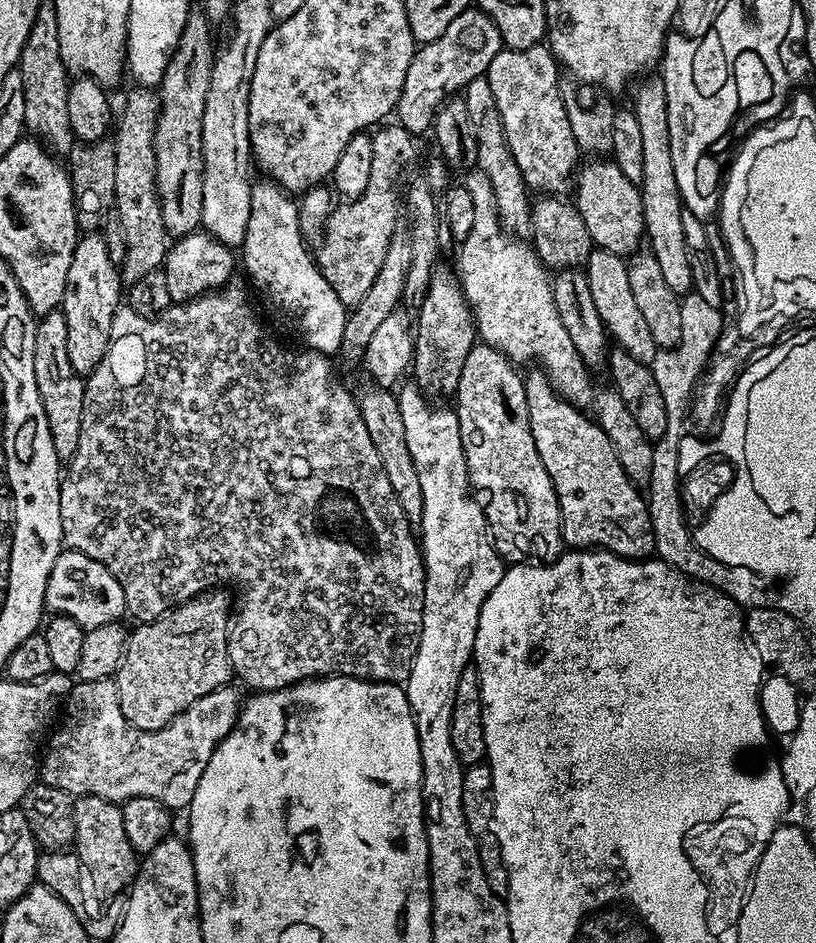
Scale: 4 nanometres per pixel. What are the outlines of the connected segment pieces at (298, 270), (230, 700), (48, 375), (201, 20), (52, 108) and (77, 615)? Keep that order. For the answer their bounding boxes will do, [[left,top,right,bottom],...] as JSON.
[[242,178,348,354],[38,679,242,810],[34,311,86,462],[154,10,214,238],[18,2,74,153],[44,551,125,630]]

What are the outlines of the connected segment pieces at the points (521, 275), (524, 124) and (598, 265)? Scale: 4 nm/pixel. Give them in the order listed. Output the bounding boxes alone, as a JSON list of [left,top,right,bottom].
[[454,170,594,410],[486,43,578,194],[582,250,658,365]]

